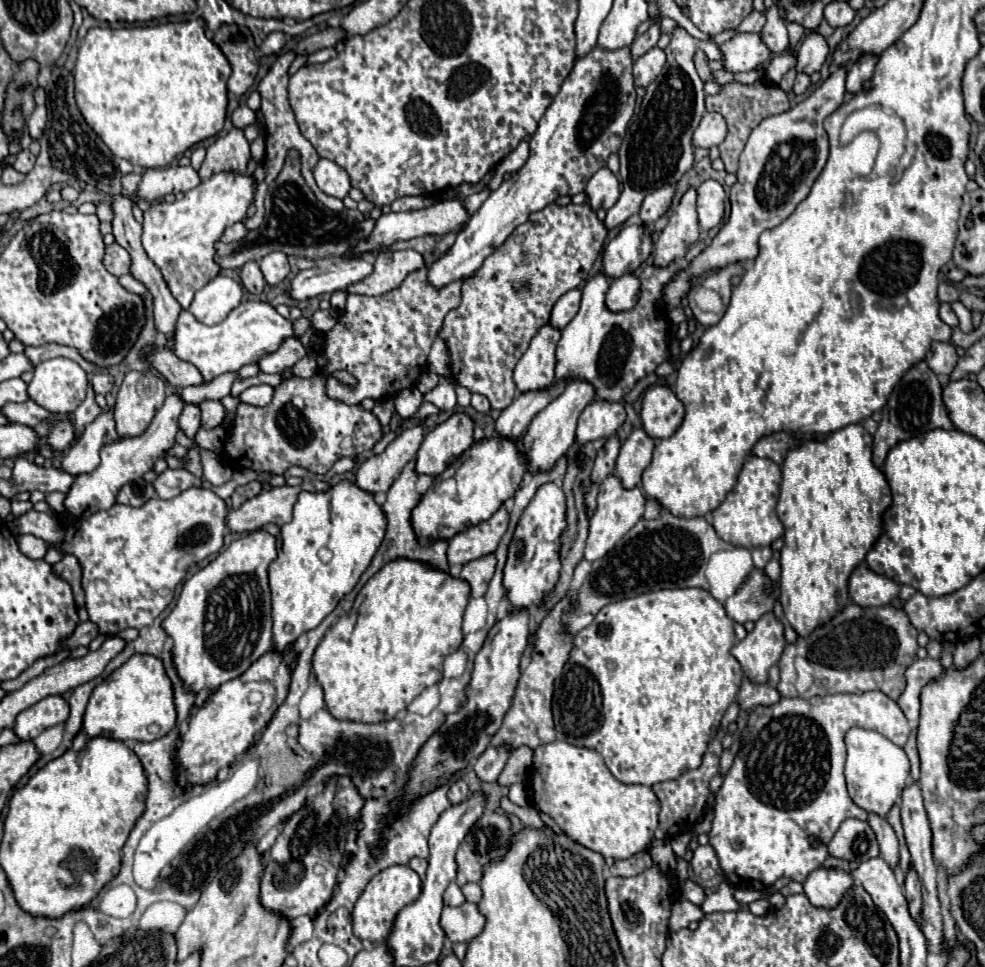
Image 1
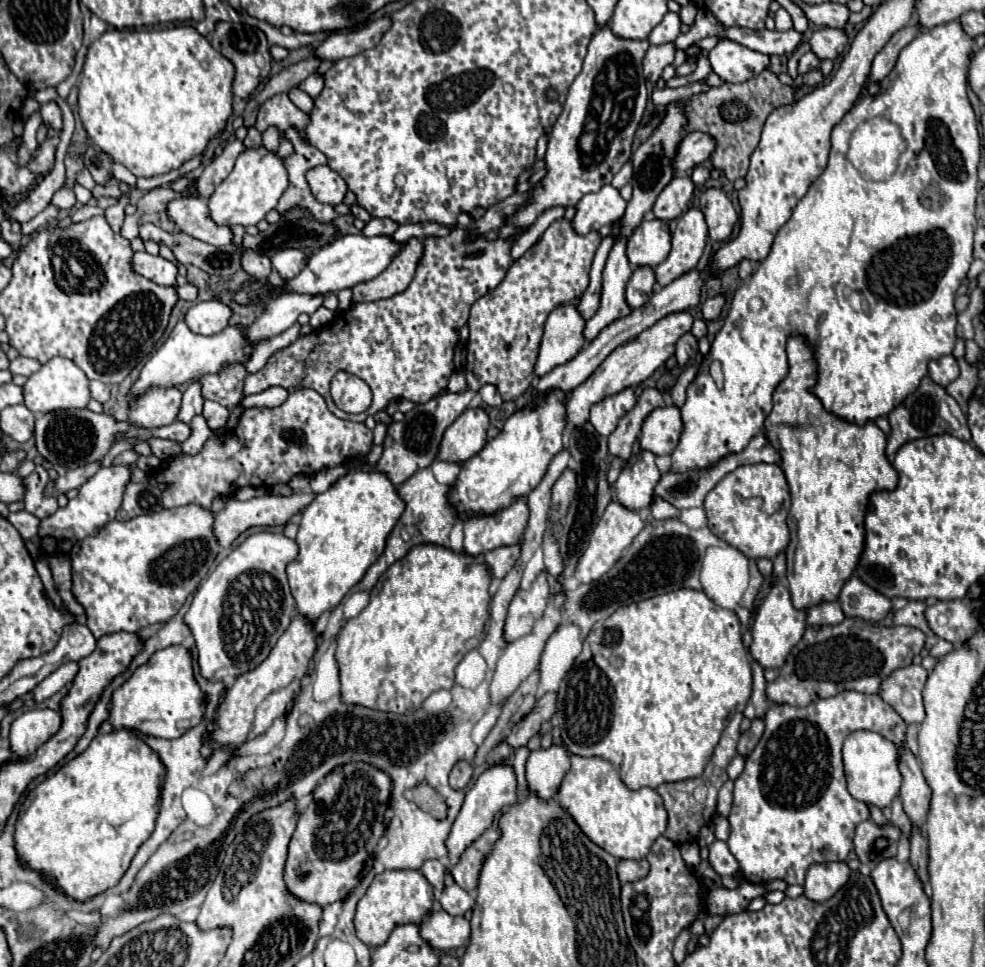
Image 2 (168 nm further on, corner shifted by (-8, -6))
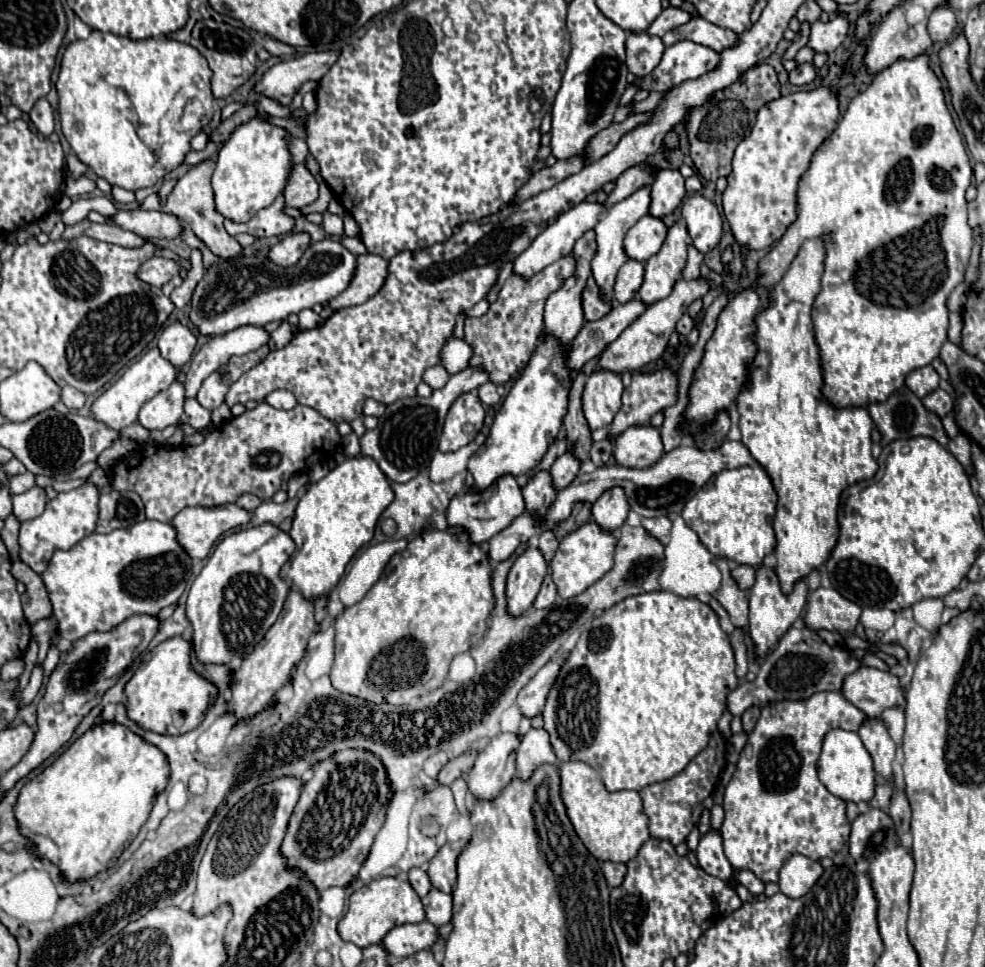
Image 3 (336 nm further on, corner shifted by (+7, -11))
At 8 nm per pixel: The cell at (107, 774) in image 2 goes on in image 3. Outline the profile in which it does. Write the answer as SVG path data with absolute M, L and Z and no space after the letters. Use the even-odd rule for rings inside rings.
M117 723L91 727L67 751L63 751L51 767L23 785L14 807L19 831L31 841L31 853L39 859L47 857L61 869L65 881L85 881L111 869L123 849L137 837L141 825L149 817L157 791L163 791L169 779L169 765L157 747L145 743L139 735Z

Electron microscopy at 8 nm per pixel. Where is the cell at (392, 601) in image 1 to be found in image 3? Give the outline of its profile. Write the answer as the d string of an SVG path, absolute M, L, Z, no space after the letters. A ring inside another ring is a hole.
M427 527L423 533L411 537L407 551L409 557L393 555L381 579L367 595L335 619L335 663L331 669L331 683L337 691L375 705L405 705L413 695L437 689L447 677L451 659L481 641L481 635L487 631L485 617L493 609L489 559L479 545L467 541L465 531L437 531L435 527Z

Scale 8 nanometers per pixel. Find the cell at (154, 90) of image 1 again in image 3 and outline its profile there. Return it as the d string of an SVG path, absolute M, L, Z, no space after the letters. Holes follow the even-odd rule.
M91 31L89 39L79 39L71 43L61 59L61 73L57 79L57 93L59 93L59 117L63 125L63 135L69 141L73 153L83 161L89 169L93 169L99 177L107 179L111 185L137 191L141 187L151 187L157 181L161 181L167 173L177 169L185 155L191 151L191 135L197 135L201 129L205 129L213 117L213 95L211 95L211 69L205 61L205 57L191 45L179 43L173 39L129 39L129 37L119 37L113 33L101 33L101 31Z

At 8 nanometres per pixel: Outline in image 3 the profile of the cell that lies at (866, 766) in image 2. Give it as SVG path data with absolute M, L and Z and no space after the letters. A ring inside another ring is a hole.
M833 729L827 733L823 741L823 751L817 763L819 779L821 783L839 799L843 801L869 801L875 795L875 771L873 771L873 761L865 745L861 743L861 737L853 731L845 729Z

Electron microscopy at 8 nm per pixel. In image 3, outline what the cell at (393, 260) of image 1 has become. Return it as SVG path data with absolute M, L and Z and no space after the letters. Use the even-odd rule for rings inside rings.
M359 255L357 257L357 275L353 277L353 283L339 293L335 299L329 301L331 309L343 309L353 307L369 301L385 283L389 275L389 261L381 255Z

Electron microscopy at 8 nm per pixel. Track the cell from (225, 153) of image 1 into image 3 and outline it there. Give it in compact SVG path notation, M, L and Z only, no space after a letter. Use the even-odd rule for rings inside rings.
M207 159L207 161L201 161L199 165L191 167L175 185L175 189L171 191L171 195L167 197L167 203L161 207L163 211L169 211L173 215L177 215L183 223L187 223L195 235L217 255L217 257L223 257L223 259L237 259L243 251L243 247L239 245L237 239L233 239L225 227L223 227L223 221L221 215L217 215L215 207L213 207L213 189L211 189L211 175L215 171L215 161Z

